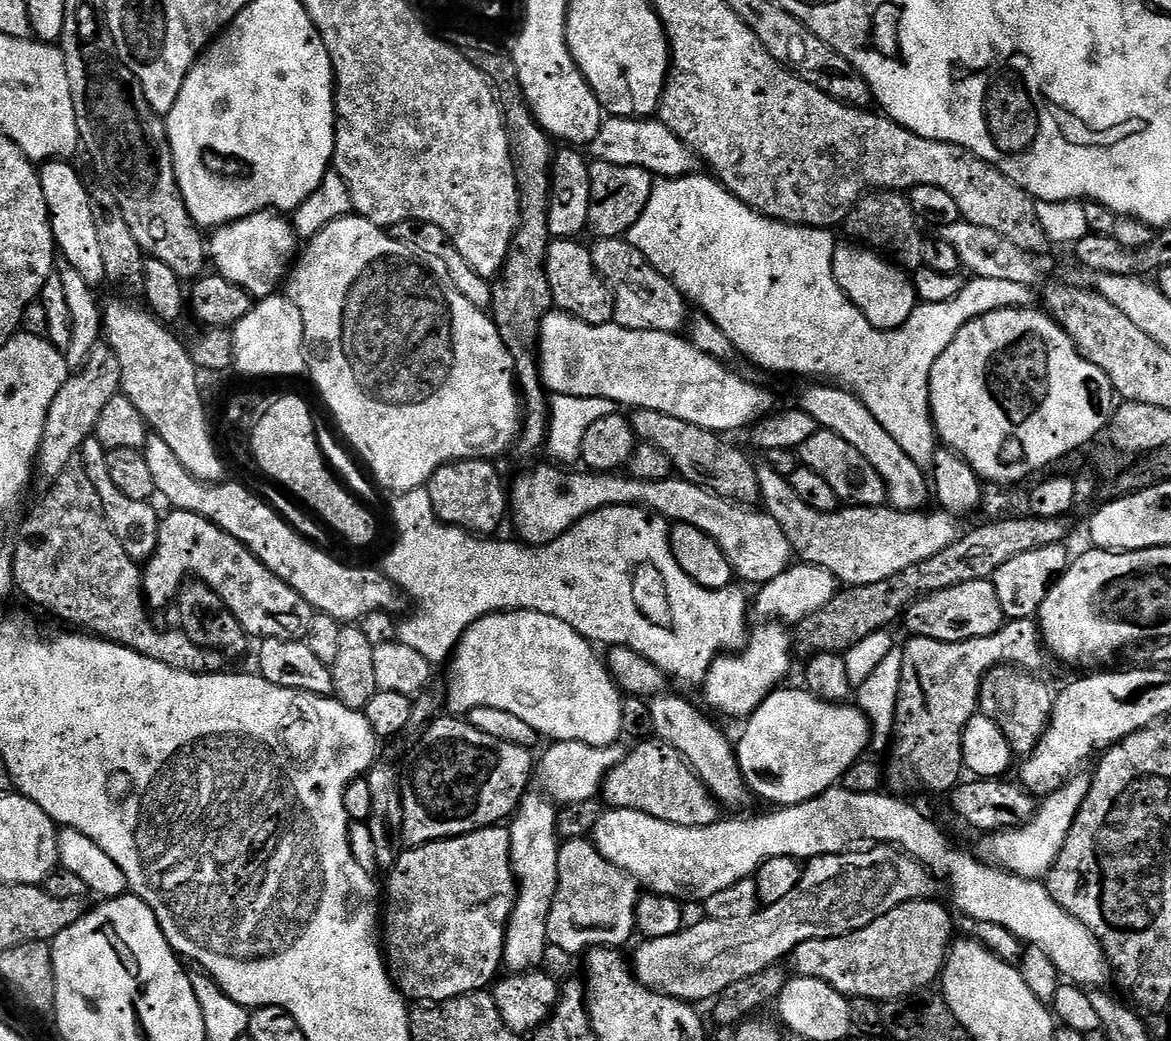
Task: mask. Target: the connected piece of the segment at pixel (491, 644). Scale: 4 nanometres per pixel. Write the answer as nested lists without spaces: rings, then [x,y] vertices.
[[[509,610],[507,612],[493,612],[490,616],[483,616],[478,622],[474,622],[462,634],[462,638],[456,644],[456,650],[450,657],[450,663],[447,665],[448,676],[452,681],[448,684],[446,691],[446,708],[452,711],[452,714],[467,714],[473,712],[475,708],[493,708],[494,710],[506,710],[510,714],[515,714],[517,718],[522,718],[522,722],[534,726],[534,730],[541,737],[549,736],[549,741],[573,740],[574,742],[586,742],[590,746],[605,747],[609,744],[617,743],[621,739],[620,731],[624,728],[624,704],[620,701],[622,697],[621,689],[615,680],[612,679],[612,673],[608,670],[608,665],[595,652],[593,645],[574,626],[562,622],[562,618],[554,618],[550,614],[541,612],[521,612],[519,610]]]

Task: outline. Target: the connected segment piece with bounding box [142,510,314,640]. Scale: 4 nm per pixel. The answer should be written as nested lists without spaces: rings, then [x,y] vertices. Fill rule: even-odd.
[[[172,510],[169,513],[168,517],[165,515],[160,521],[156,549],[142,568],[144,599],[149,609],[164,608],[167,604],[169,607],[175,601],[180,585],[192,577],[210,586],[214,594],[218,594],[218,598],[226,602],[226,606],[234,614],[234,618],[238,618],[249,637],[260,636],[259,638],[264,640],[304,640],[307,637],[314,609],[306,602],[306,598],[302,598],[302,594],[298,594],[290,585],[282,582],[282,578],[278,578],[263,562],[254,558],[254,554],[250,554],[250,550],[242,546],[242,542],[214,526],[214,522],[189,512]]]

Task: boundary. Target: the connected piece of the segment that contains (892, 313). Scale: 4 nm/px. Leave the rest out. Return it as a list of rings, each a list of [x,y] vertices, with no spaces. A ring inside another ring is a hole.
[[[855,242],[837,243],[832,255],[834,278],[840,289],[862,310],[866,322],[883,332],[901,328],[914,314],[916,305],[916,287],[912,284],[912,277],[899,264],[883,257],[878,252],[865,248]]]

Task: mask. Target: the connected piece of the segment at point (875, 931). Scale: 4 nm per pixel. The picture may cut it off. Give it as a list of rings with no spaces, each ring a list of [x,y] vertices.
[[[932,898],[911,900],[894,910],[890,914],[882,914],[870,926],[857,932],[851,932],[838,938],[825,940],[811,940],[802,942],[792,951],[790,963],[796,967],[796,976],[813,976],[826,982],[834,990],[849,998],[873,1000],[883,1002],[897,1000],[900,996],[911,996],[913,992],[927,989],[932,979],[939,977],[944,970],[944,961],[948,958],[950,945],[953,943],[952,916],[953,913],[943,908]]]

